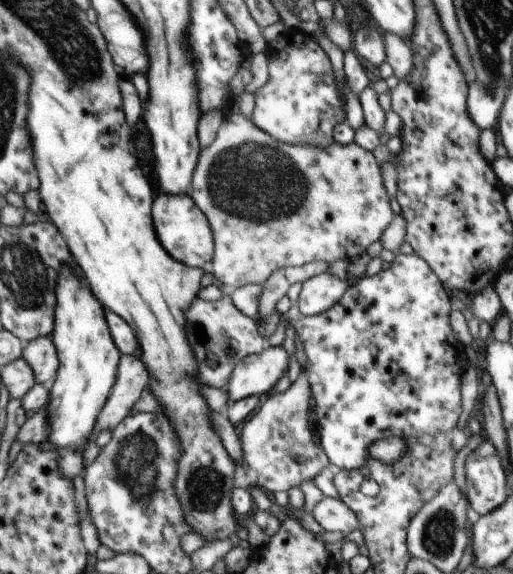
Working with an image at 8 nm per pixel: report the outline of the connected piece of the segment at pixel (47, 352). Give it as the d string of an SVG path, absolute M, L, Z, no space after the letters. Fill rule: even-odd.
M39 336L23 346L23 357L34 369L39 384L52 384L58 376L60 361L53 336Z

